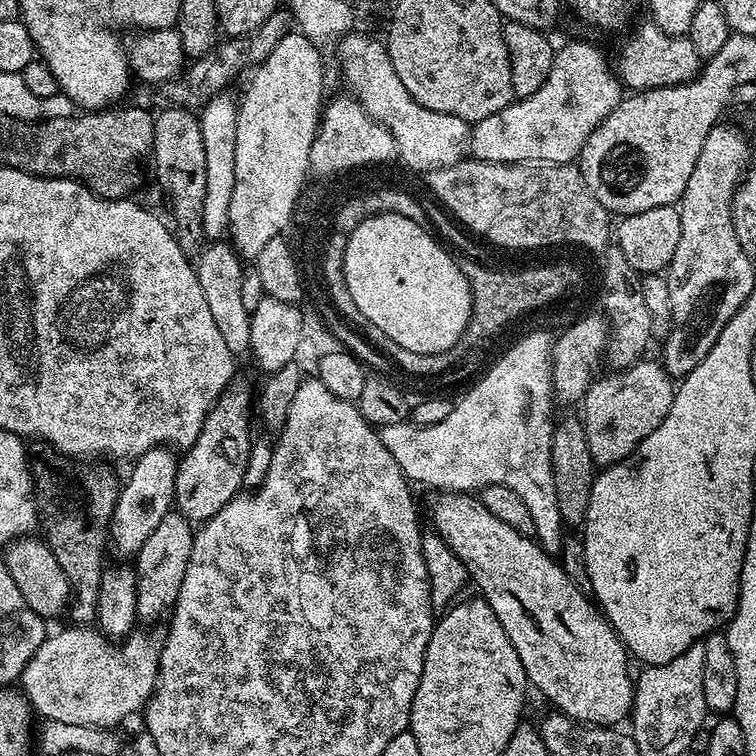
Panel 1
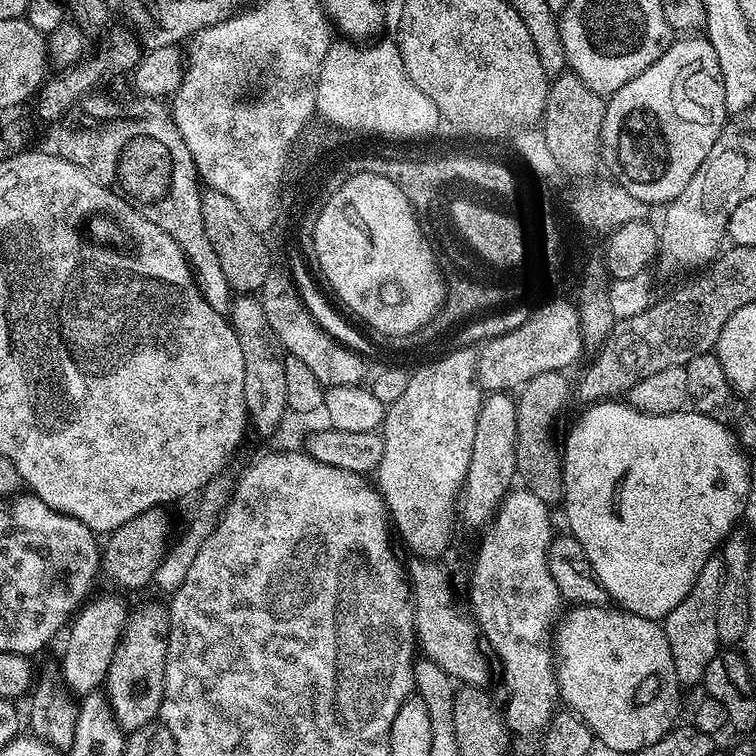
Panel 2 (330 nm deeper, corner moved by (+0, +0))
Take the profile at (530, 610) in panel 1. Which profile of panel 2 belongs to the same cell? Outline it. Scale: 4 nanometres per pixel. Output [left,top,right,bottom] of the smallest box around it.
[554,606,682,754]

